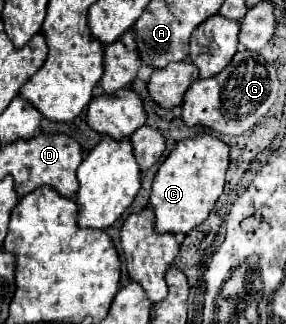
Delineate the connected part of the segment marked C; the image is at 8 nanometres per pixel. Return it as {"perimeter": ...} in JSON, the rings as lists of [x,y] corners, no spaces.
{"perimeter":[[[198,133],[182,139],[160,165],[150,193],[150,203],[156,213],[156,231],[160,233],[190,233],[214,209],[222,195],[228,171],[230,147],[210,133]]]}

